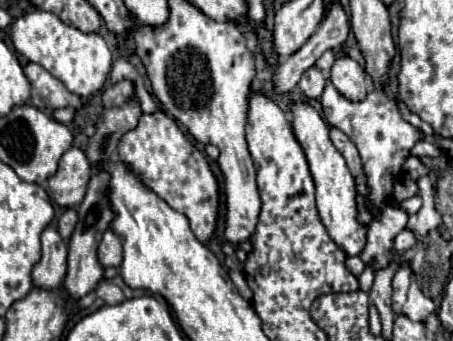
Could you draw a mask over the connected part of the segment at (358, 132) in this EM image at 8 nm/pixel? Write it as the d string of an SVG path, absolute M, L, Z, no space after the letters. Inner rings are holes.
M327 82L321 96L321 104L323 104L325 120L331 126L343 130L359 150L363 174L367 180L367 196L361 196L361 194L355 196L357 220L363 226L369 226L369 222L373 222L373 218L377 218L379 212L391 202L393 184L401 178L401 166L411 156L411 148L423 138L423 132L411 126L407 120L403 120L395 100L389 98L381 88L371 90L367 94L367 102L351 102L343 98L331 82ZM367 204L371 204L371 208L367 208Z

